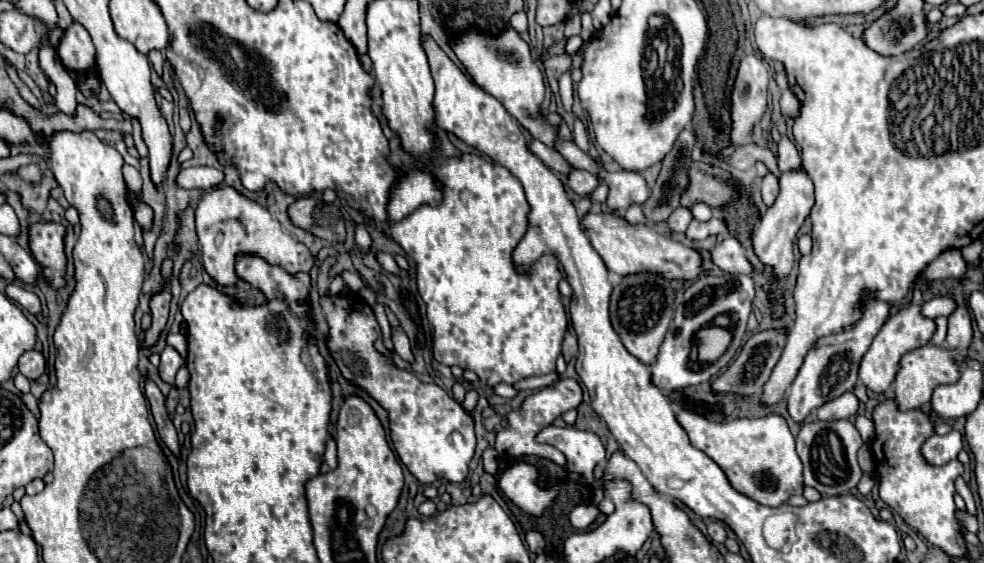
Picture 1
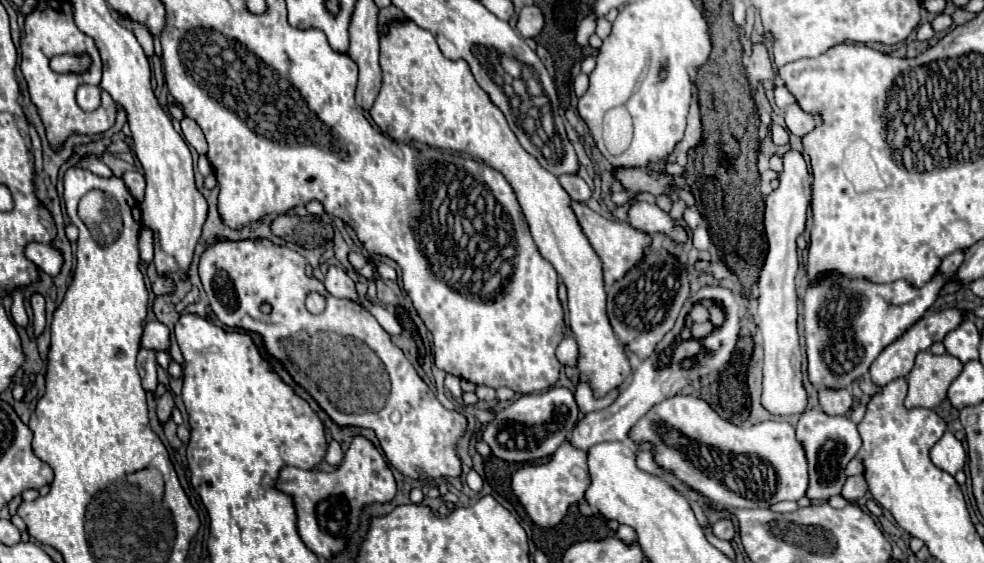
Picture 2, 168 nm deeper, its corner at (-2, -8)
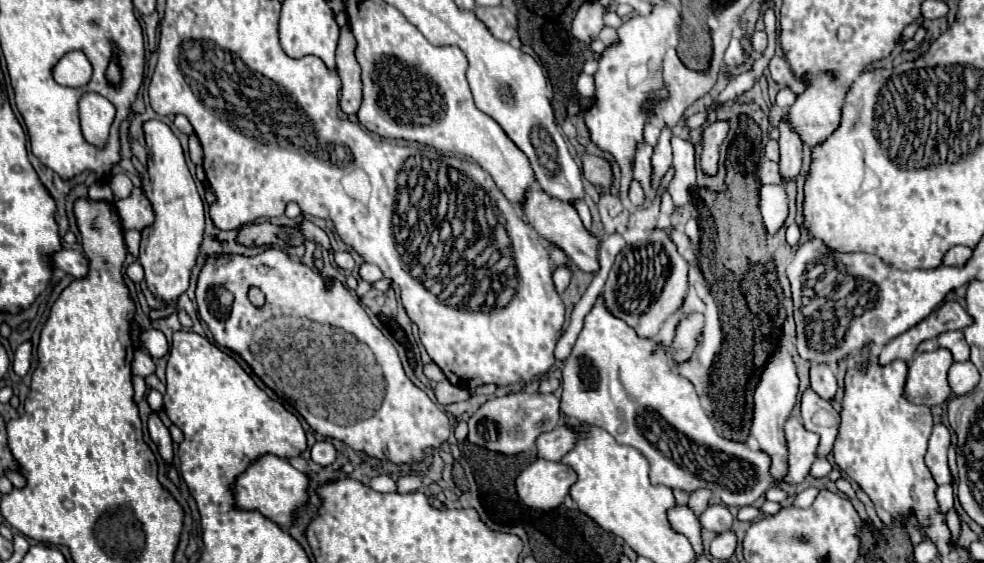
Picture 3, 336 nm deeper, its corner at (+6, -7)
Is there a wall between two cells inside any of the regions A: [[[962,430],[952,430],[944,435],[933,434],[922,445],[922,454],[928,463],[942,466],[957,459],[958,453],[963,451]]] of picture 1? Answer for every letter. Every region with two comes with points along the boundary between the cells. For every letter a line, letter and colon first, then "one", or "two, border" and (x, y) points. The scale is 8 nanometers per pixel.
A: one

